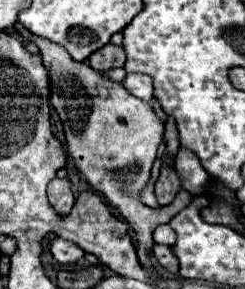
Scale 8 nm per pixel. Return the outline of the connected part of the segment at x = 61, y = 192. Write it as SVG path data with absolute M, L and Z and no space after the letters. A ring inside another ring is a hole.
M55 177L49 187L47 187L47 195L49 195L49 203L53 205L53 209L65 217L71 213L73 205L75 205L75 197L71 191L71 183L67 179L59 179Z

